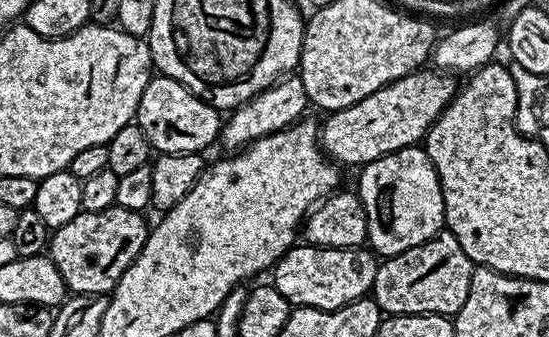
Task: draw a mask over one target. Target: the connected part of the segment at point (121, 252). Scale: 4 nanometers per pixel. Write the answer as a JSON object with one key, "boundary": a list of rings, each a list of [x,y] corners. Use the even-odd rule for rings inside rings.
{"boundary":[[[115,206],[101,212],[81,210],[66,226],[50,236],[50,255],[69,293],[99,296],[111,293],[126,270],[138,258],[150,231],[145,217],[134,210]]]}

